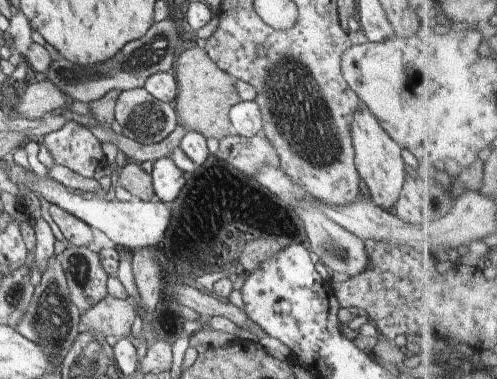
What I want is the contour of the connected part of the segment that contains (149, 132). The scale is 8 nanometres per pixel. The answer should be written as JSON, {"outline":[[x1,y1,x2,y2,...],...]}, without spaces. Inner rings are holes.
{"outline":[[144,86,120,92,114,108,114,118,121,126,123,135,144,145,157,144,165,140,178,124,174,105,157,100]]}

